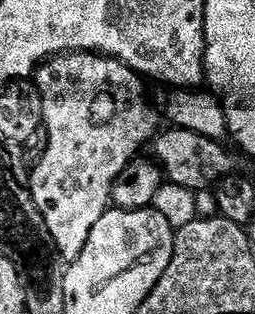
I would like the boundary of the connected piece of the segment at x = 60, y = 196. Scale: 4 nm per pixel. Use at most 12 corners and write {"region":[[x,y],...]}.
{"region":[[97,53],[39,66],[29,201],[70,263],[160,125]]}

